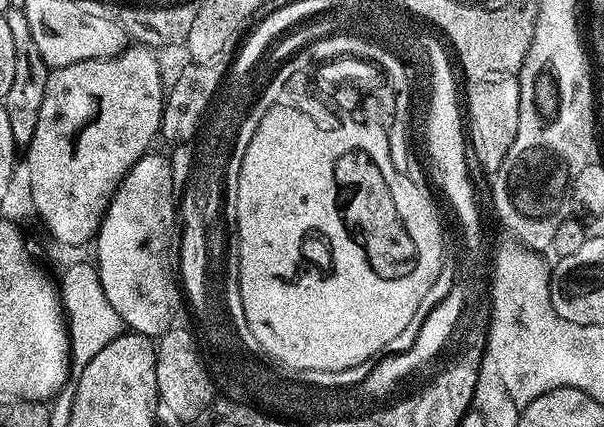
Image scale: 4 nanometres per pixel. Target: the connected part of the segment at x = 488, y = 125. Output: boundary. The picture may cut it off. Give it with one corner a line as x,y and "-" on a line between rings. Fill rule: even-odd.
517,77
494,78
491,82
475,81
470,95
464,98
464,106
470,109
470,126
468,122
468,146
472,158
479,162
490,176
498,173
508,148
516,140
517,121
520,120
520,88
-
474,149
474,150
473,150

